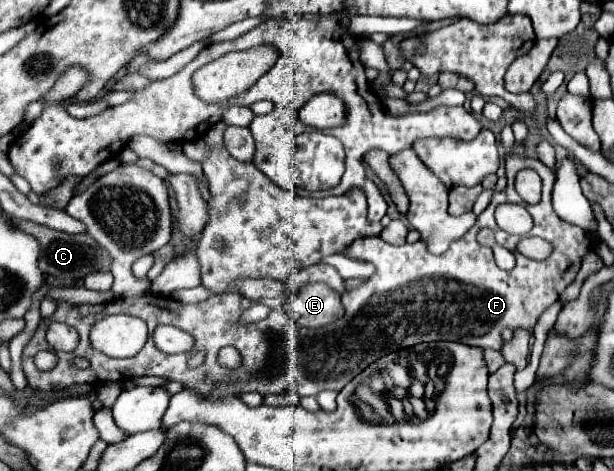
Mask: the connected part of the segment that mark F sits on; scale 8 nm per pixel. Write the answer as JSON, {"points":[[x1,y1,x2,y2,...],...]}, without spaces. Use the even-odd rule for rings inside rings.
{"points":[[509,155,507,157,507,187,503,191,497,191,491,197,489,207,477,217,477,223,463,239,457,239,451,243,451,247,443,255,433,255,427,251,427,243,419,239,417,243,405,243,405,245,391,245,383,241,381,237,363,237,357,239,347,253,351,257,359,257,363,261,375,263,377,273,367,279,359,289,345,291,345,281,337,273,335,267,329,265,329,287,341,293,343,307,347,313,343,319,339,319,333,325,321,327,321,329,307,329,307,337,299,341,299,347,293,349,291,341,283,341,283,335,289,335,295,329,293,319,287,315,285,299,275,297,271,299,271,315,259,323,251,323,245,327,237,327,237,321,251,305,249,299,241,297,239,293,221,293,213,295,203,303,197,305,185,305,175,301,173,297,163,295,141,295,131,299,115,299,103,303,103,305,69,305,69,303,57,303,57,311,51,317,51,321,59,321,65,325,71,325,79,333,79,345,73,353,59,351,59,363,51,371,39,371,33,365,33,357,39,351,47,351,47,339,45,329,47,323,41,321,39,329,23,349,23,371,29,381,31,389,37,391,59,391,63,387,75,385,75,383,89,383,99,385,107,381,71,381,71,377,113,377,113,381,125,381,131,377,141,375,159,375,169,381,181,381,185,387,195,389,203,397,227,397,227,395,239,395,243,391,257,391,261,395,269,393,283,393,287,389,295,389,299,395,319,395,325,389,341,391,355,375,359,375,365,367,369,367,379,357,397,351,399,347,411,347,417,343,429,343,429,341,459,341,465,345,475,345,481,349,501,349,505,345,501,331,503,327,509,329,527,329,533,333,533,327,541,313,553,305,559,295,565,291,565,287,575,279,581,259,587,251,593,249,593,239,587,231,559,219,551,207,551,187,555,183,555,171,547,165,539,163,539,159,523,159],[521,169,535,169,543,179,543,199,537,205,525,205,525,209,533,217,533,229,527,237,541,237,549,241,555,251,545,261,531,261,517,253,515,245,519,243,519,235,509,235,501,229,497,229,497,243,509,249,515,255,515,267,511,271,501,271,495,265,493,251,489,247,481,247,475,241,475,233,481,227,493,227,495,229,495,207,501,203,521,203,521,197,517,195,513,181,517,171],[113,313,125,313,139,317,149,327,149,339,145,347,131,359,113,359,103,355,101,351,91,347,89,331,91,327],[157,325,173,325,195,339,195,349,207,351,207,361,197,367,187,367,187,353,167,355,159,351,151,339],[233,345,239,349,243,357,243,365,239,369,223,369,217,363,217,353,221,347],[73,357,87,357,91,361,89,369,77,369,71,365]]}

